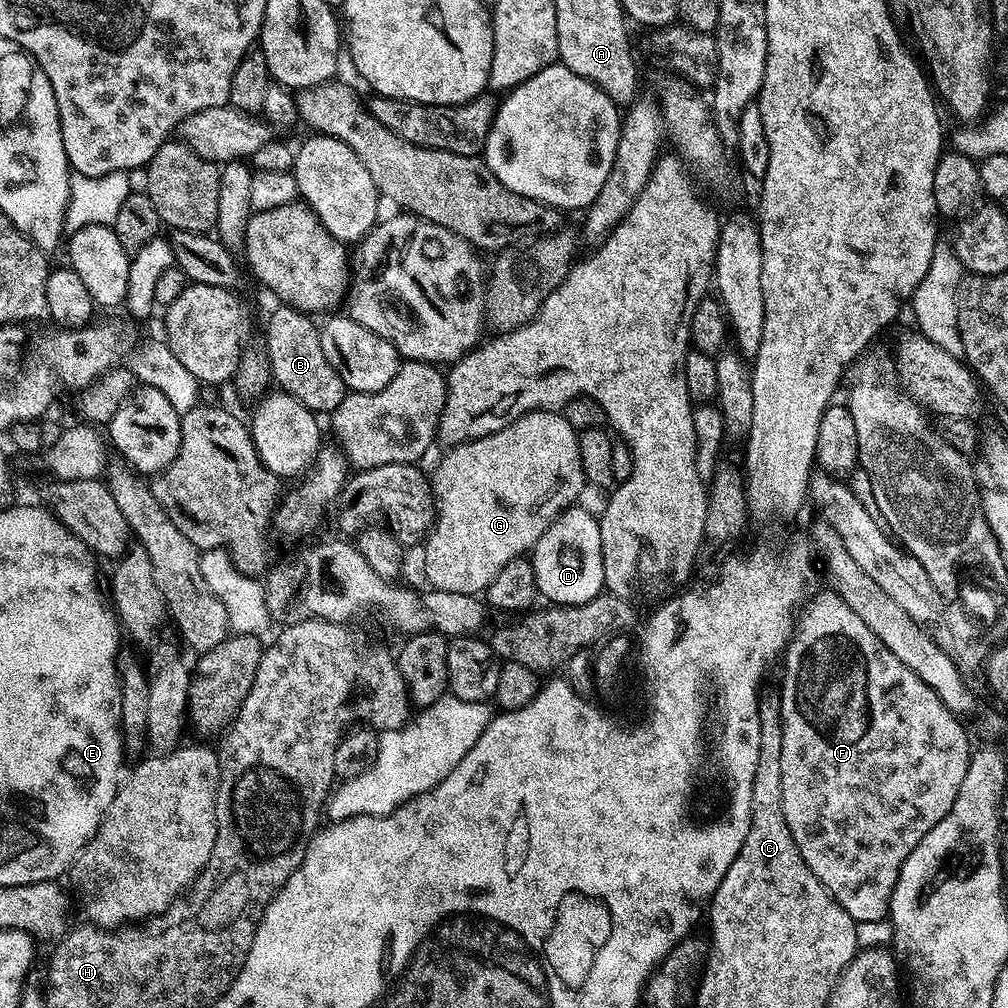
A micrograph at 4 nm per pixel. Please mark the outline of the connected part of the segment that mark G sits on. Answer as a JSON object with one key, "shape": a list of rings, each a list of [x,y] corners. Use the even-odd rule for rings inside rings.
{"shape":[[[557,411],[528,412],[500,431],[487,433],[482,439],[459,444],[460,449],[462,449],[462,478],[450,478],[450,492],[446,492],[444,501],[438,504],[438,512],[444,516],[444,558],[458,558],[458,574],[474,574],[474,580],[488,580],[492,583],[507,564],[523,557],[535,547],[537,541],[556,520],[556,517],[575,501],[573,498],[579,492],[580,484],[585,483],[580,452],[577,449],[577,438],[576,430],[566,422],[561,413]]]}

